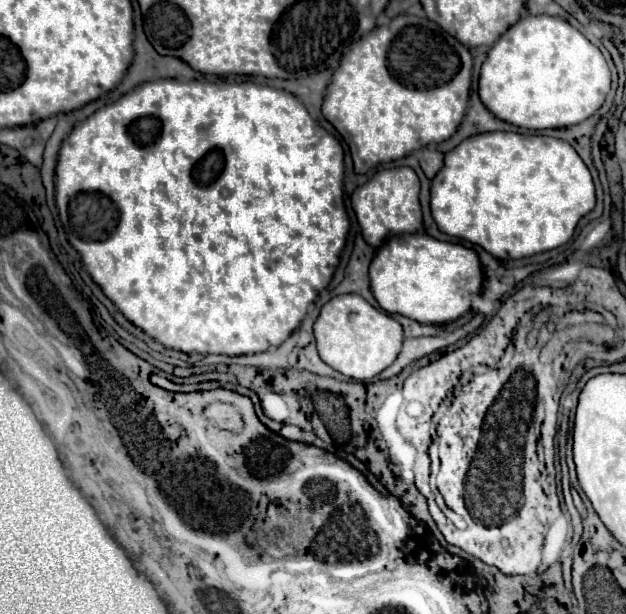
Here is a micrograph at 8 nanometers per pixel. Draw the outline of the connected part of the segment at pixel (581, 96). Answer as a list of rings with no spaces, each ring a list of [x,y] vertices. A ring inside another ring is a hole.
[[[524,16],[518,24],[508,28],[504,36],[490,48],[486,62],[480,70],[480,98],[488,110],[526,130],[566,128],[590,118],[610,92],[610,70],[602,52],[586,40],[574,26],[556,16]]]

